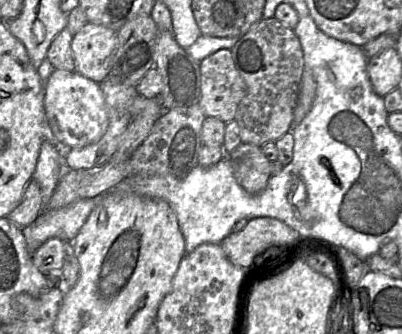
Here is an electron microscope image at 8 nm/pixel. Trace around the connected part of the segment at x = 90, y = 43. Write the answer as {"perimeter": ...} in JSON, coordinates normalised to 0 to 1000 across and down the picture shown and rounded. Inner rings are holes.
{"perimeter":[[[219,66],[184,102],[177,147],[187,213],[234,246],[259,243],[289,186],[291,96]]]}

